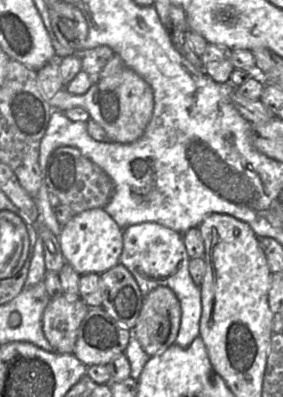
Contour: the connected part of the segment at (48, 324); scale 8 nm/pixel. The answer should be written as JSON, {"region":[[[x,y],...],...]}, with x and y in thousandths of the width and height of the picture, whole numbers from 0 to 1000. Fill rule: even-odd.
{"region":[[[226,743],[180,751],[148,796],[155,846],[212,892],[258,892],[276,834],[314,773],[279,751],[247,761]]]}

